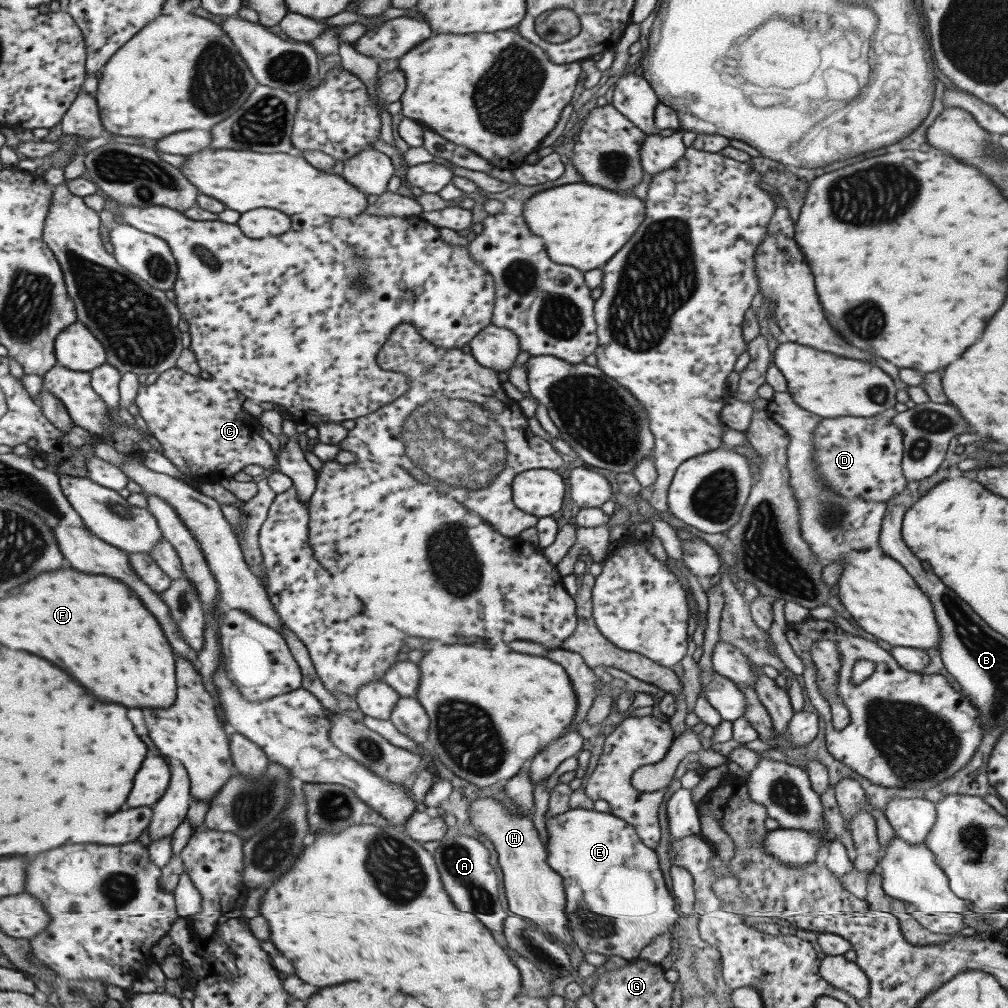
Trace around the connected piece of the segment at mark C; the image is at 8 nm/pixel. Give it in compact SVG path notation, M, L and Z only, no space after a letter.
M169 368L157 376L157 380L151 385L139 386L139 391L134 397L138 414L145 421L147 433L153 436L161 445L163 456L192 482L215 482L223 478L230 478L241 468L250 464L260 467L278 469L276 455L271 452L269 444L260 436L262 426L256 417L243 410L243 402L246 400L235 388L229 384L211 378L203 380L199 376L191 376L179 368Z

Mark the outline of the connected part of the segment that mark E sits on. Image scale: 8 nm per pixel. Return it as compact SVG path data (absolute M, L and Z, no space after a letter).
M583 808L545 817L544 824L547 832L546 864L562 877L566 903L564 911L573 945L584 953L597 952L629 961L635 959L655 936L669 934L673 938L679 920L675 902L664 886L654 849L641 843L631 825L609 812Z

